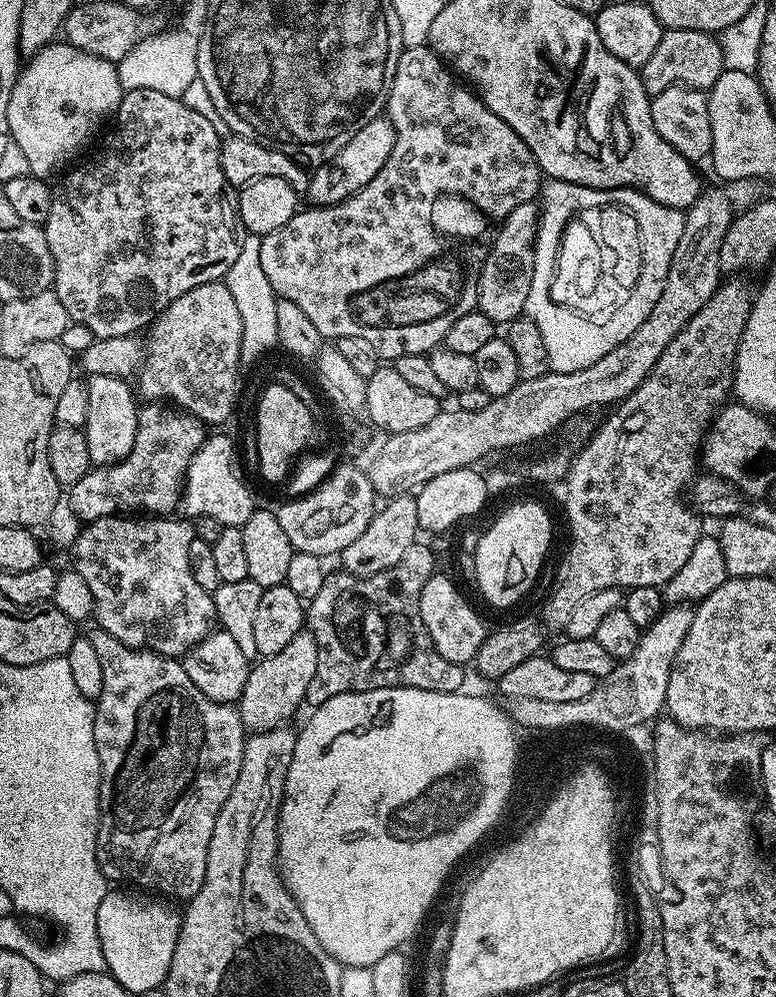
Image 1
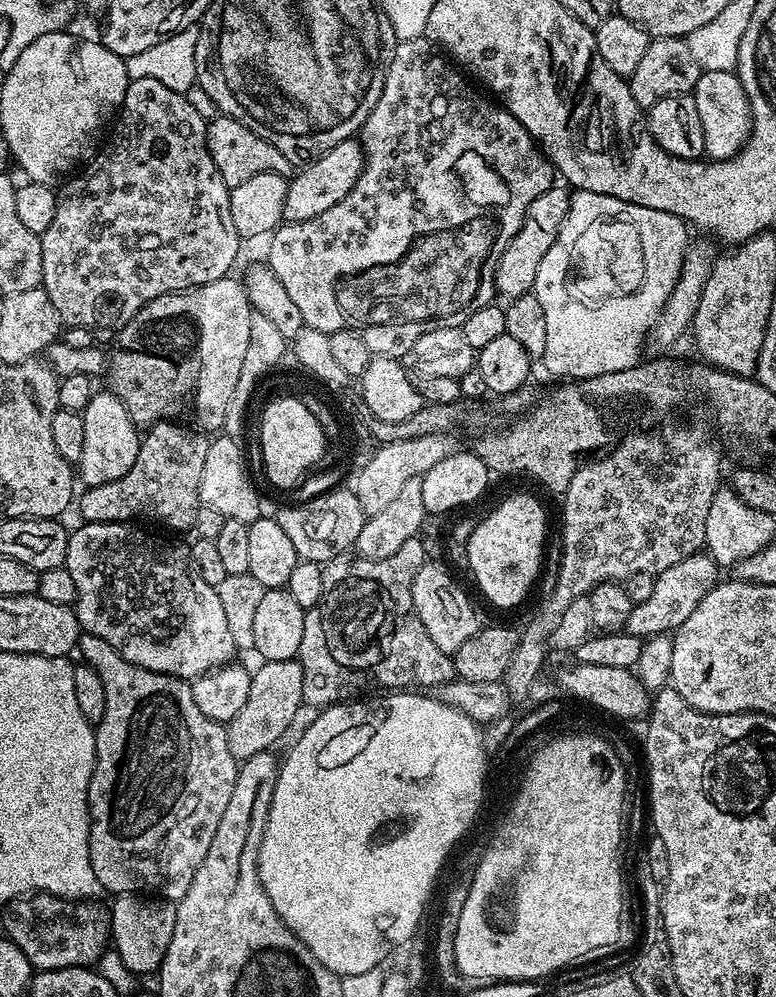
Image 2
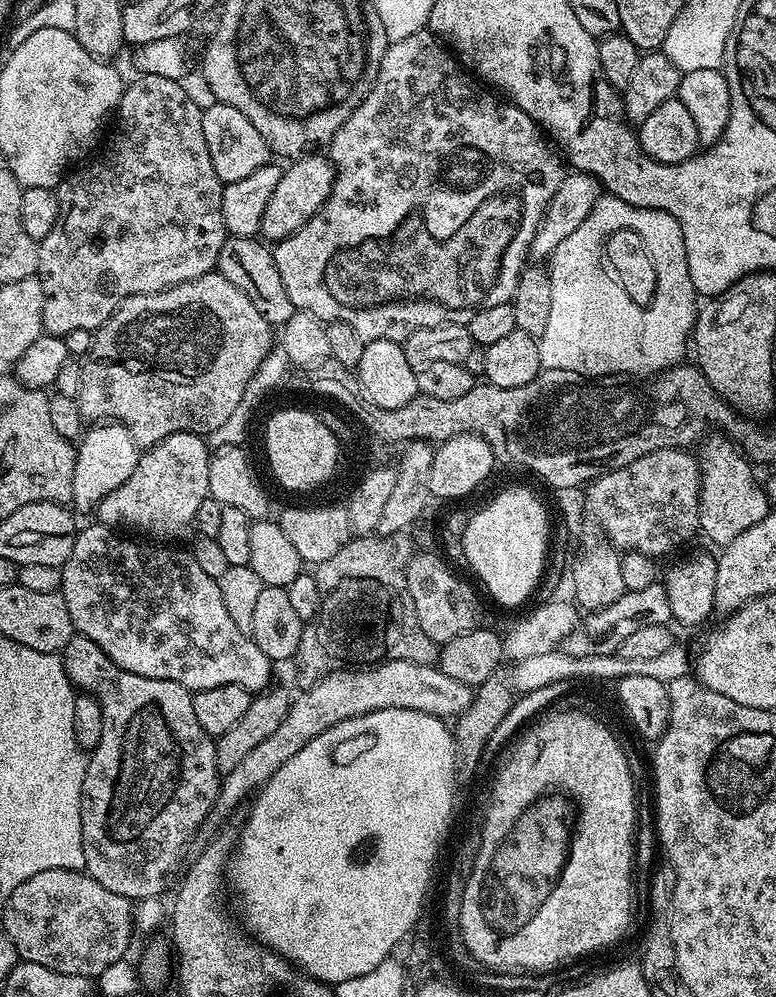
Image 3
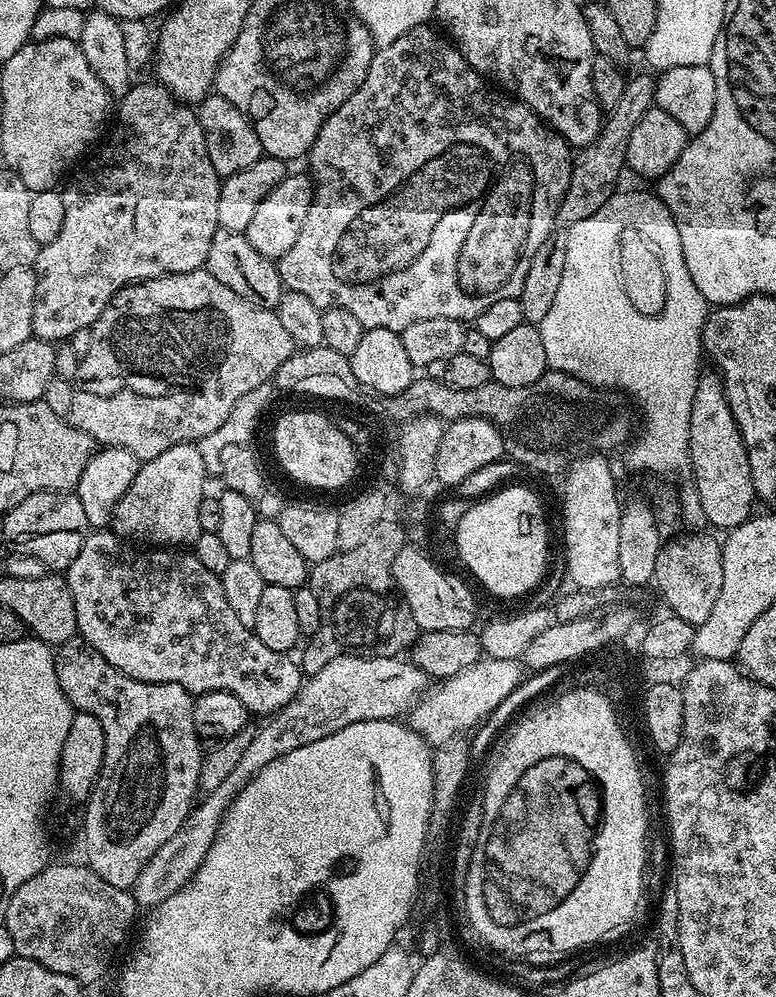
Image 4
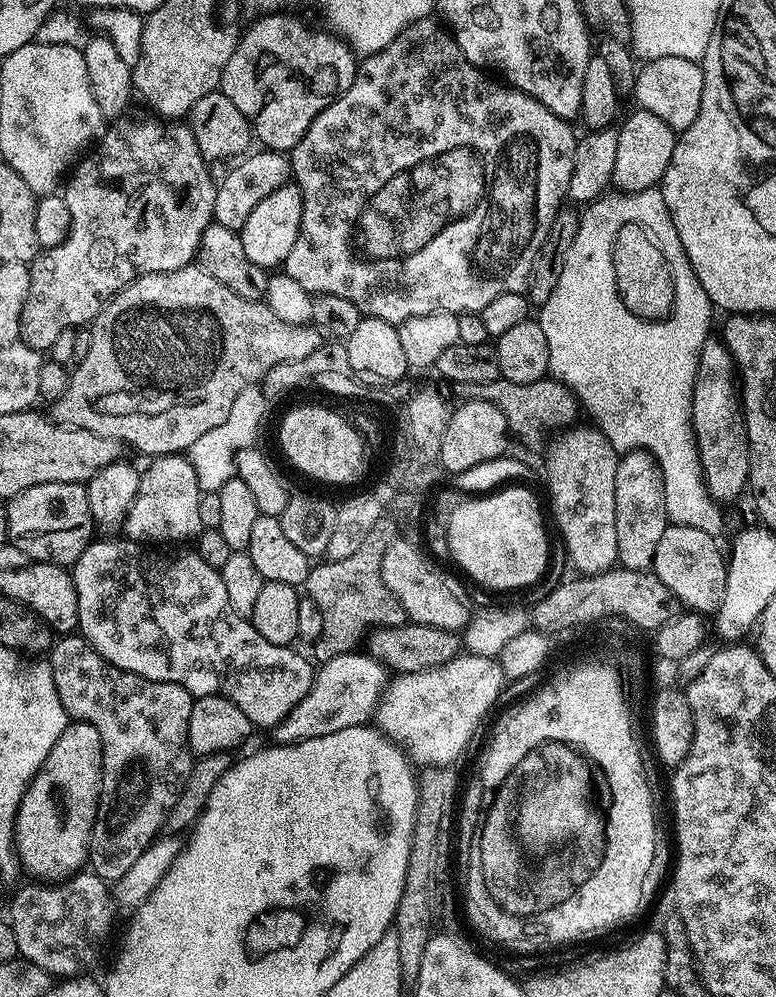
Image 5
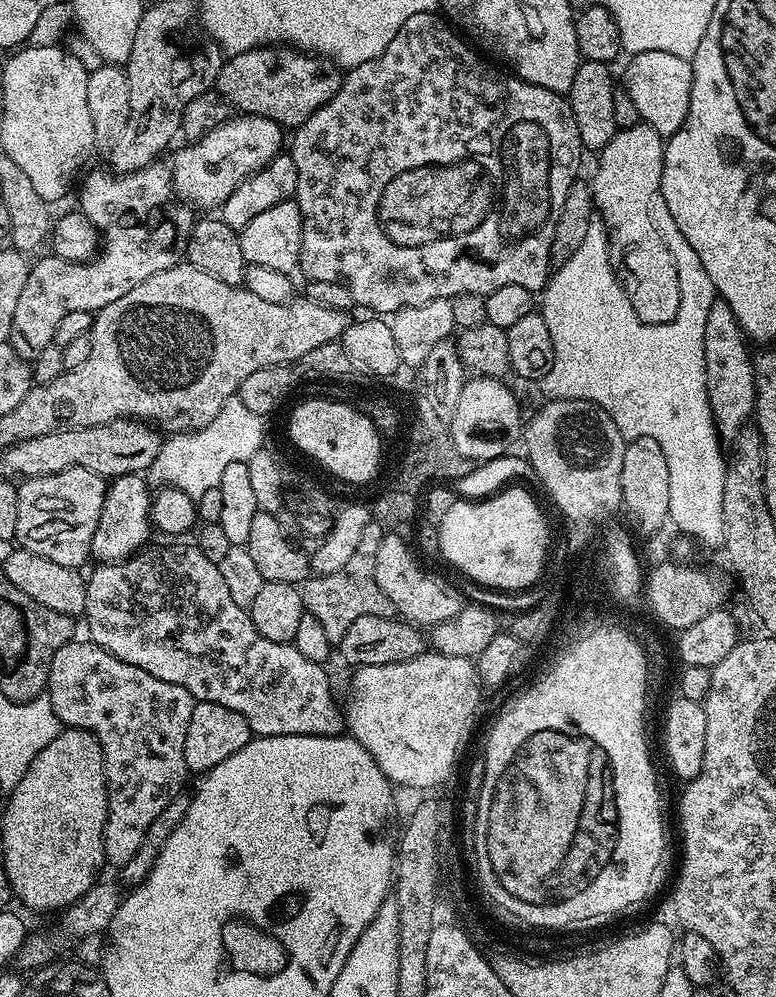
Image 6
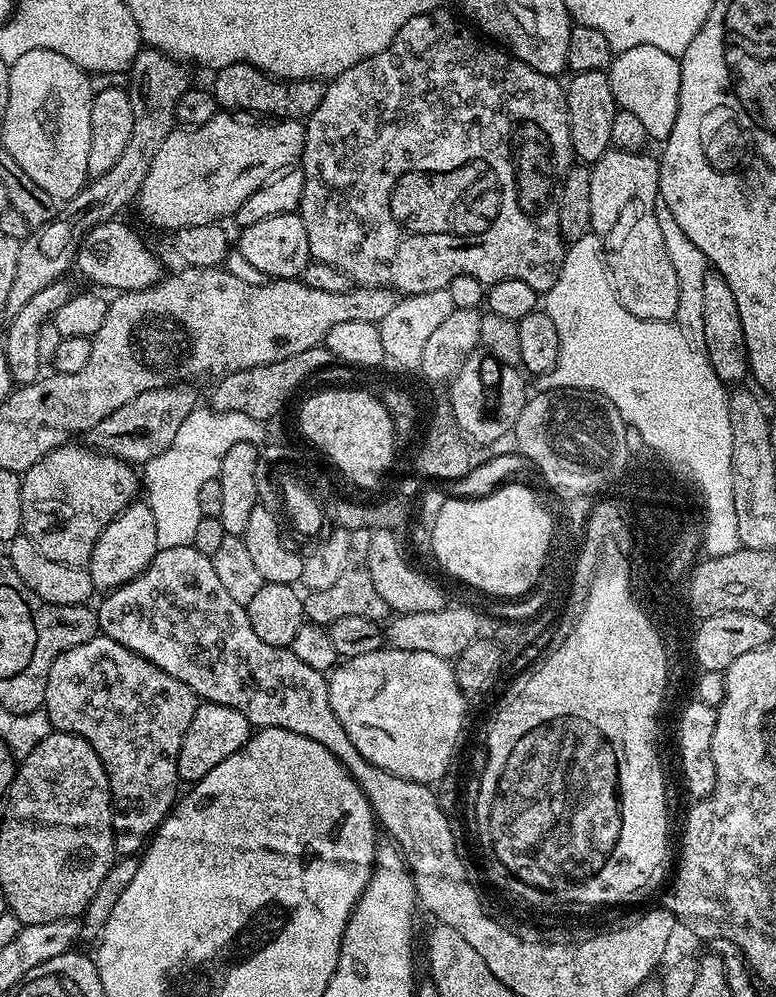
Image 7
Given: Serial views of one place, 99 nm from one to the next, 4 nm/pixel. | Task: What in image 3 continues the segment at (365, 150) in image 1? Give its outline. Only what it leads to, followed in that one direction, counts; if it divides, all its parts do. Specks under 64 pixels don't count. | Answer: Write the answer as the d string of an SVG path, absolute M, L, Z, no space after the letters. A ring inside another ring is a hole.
M309 154L293 159L289 164L292 165L284 168L282 179L278 181L274 195L270 197L270 203L262 214L259 235L268 242L285 240L302 230L302 226L306 226L306 222L318 214L336 181L335 167L327 155Z

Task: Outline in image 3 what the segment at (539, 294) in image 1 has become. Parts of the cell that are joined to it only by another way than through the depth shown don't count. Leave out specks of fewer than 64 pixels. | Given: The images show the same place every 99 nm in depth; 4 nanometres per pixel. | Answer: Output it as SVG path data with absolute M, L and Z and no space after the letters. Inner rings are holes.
M615 194L601 195L594 210L590 210L586 222L582 222L582 226L578 226L578 230L574 230L570 238L565 238L562 246L558 246L558 250L554 250L554 254L547 261L546 271L552 289L550 290L550 318L546 321L546 330L538 337L541 369L570 370L579 376L589 378L601 376L652 378L668 371L669 368L675 368L685 359L692 327L696 324L698 294L690 282L682 230L670 213L659 208L635 208ZM625 230L642 238L656 267L656 296L647 306L635 304L629 296L623 294L608 296L610 276L607 271L604 273L600 269L600 243Z

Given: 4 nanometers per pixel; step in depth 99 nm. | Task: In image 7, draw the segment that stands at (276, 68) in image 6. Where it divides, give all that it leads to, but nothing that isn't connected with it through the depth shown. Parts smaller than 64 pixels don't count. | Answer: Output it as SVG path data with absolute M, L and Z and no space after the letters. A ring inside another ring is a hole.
M231 64L213 76L216 77L210 83L210 91L221 109L235 110L240 114L257 112L260 118L303 121L311 112L318 110L324 97L325 85L319 80L278 80L249 64Z

